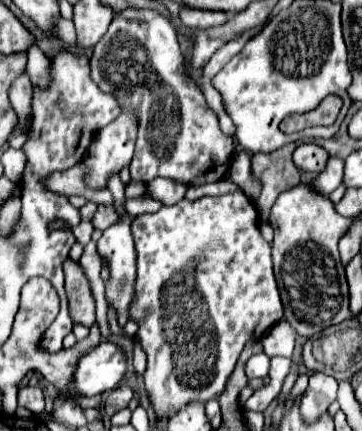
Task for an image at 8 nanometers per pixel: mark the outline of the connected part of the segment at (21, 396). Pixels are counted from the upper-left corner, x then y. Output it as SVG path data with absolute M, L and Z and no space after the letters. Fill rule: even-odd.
M22 387L18 391L18 405L32 411L32 413L42 413L44 411L44 395L40 387Z

